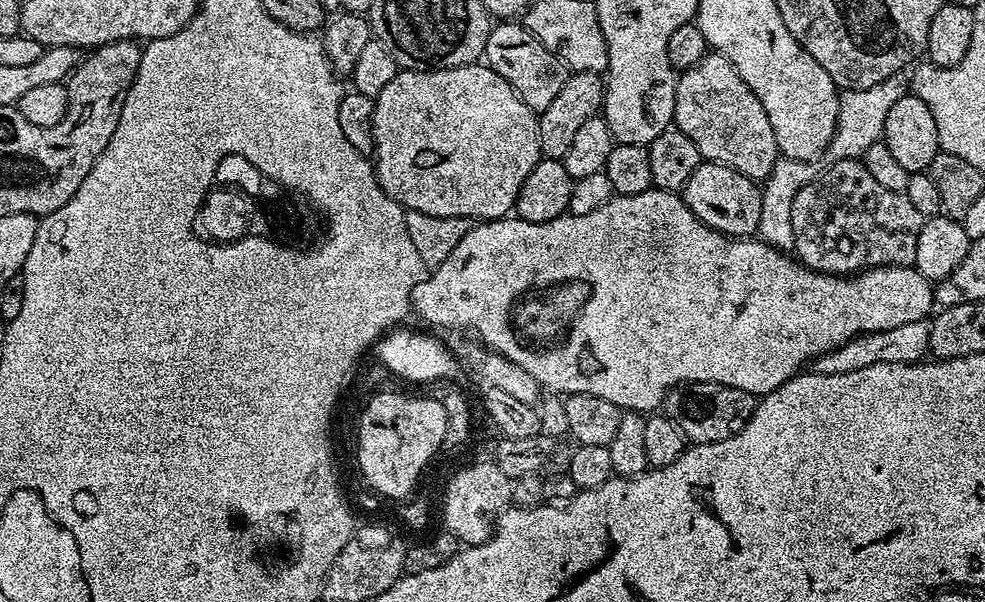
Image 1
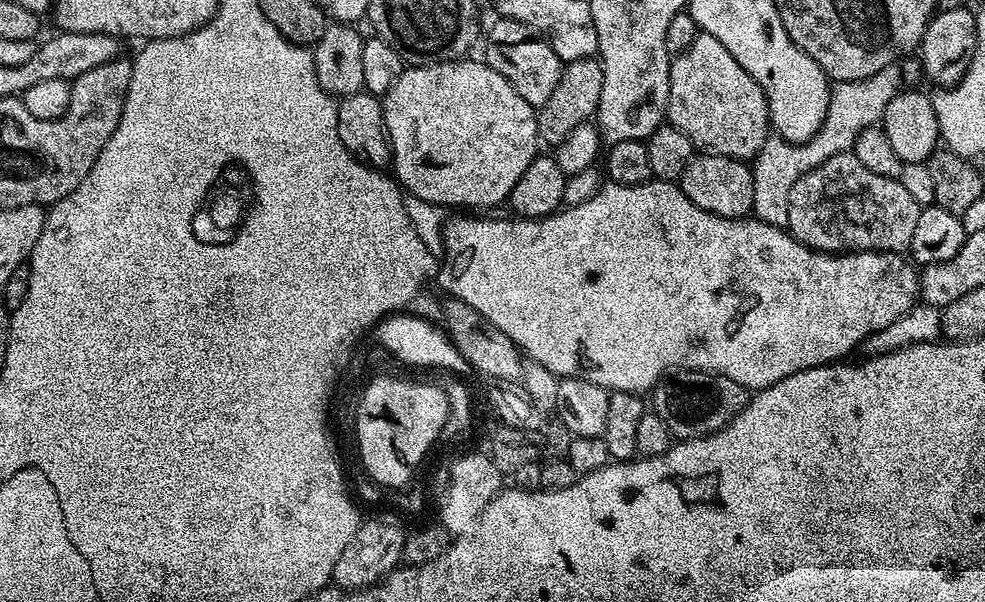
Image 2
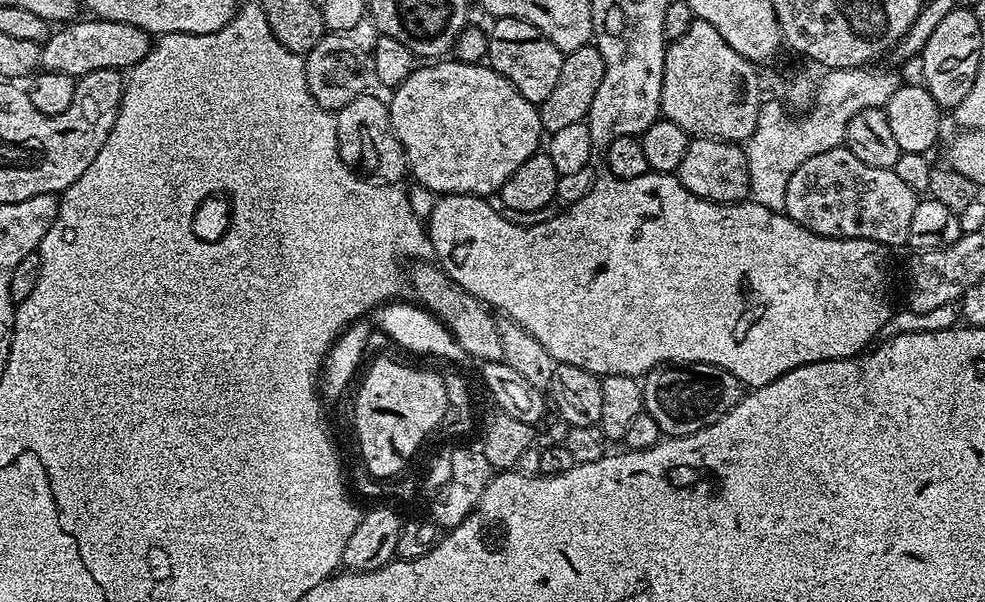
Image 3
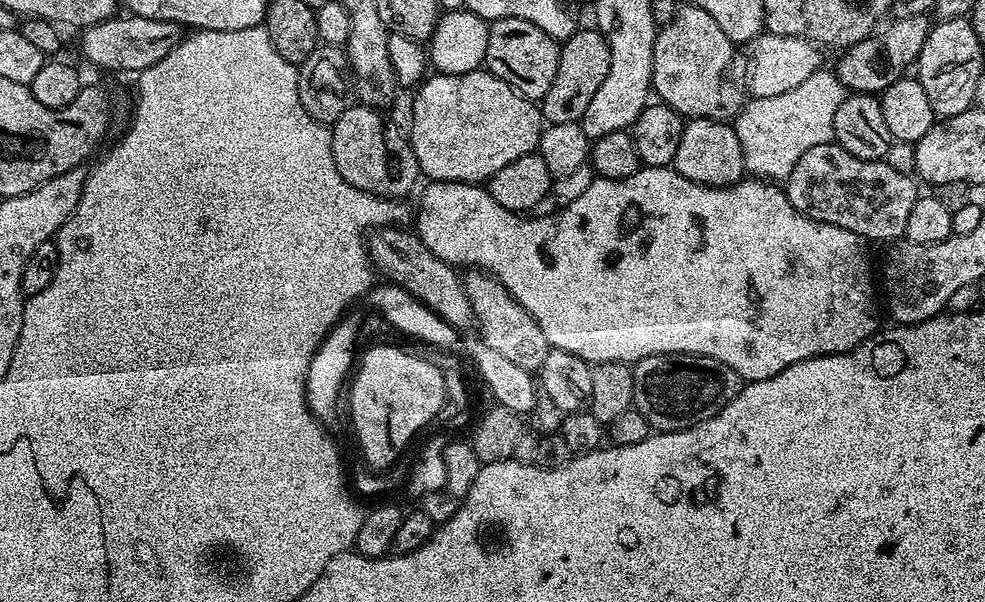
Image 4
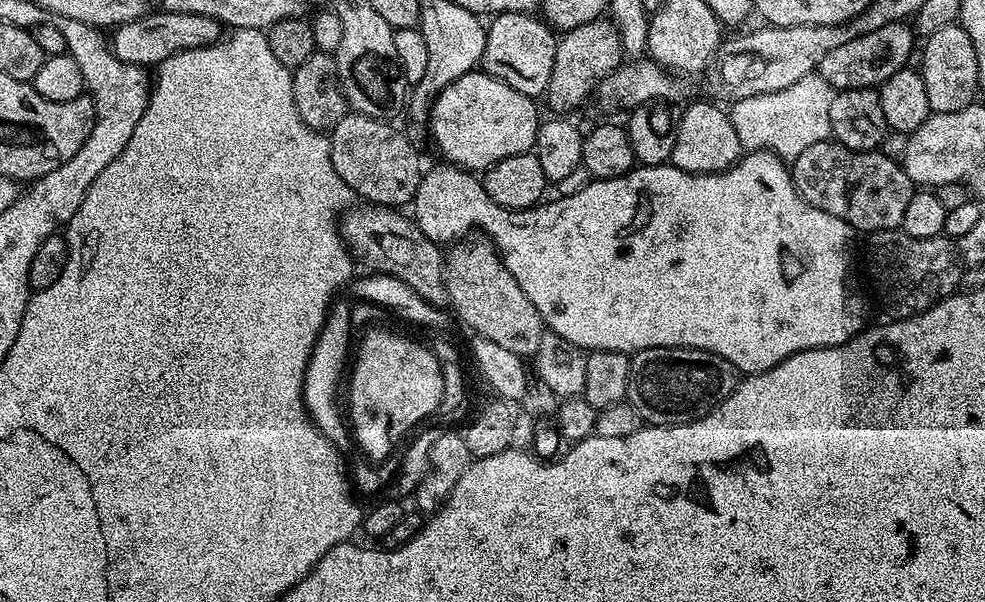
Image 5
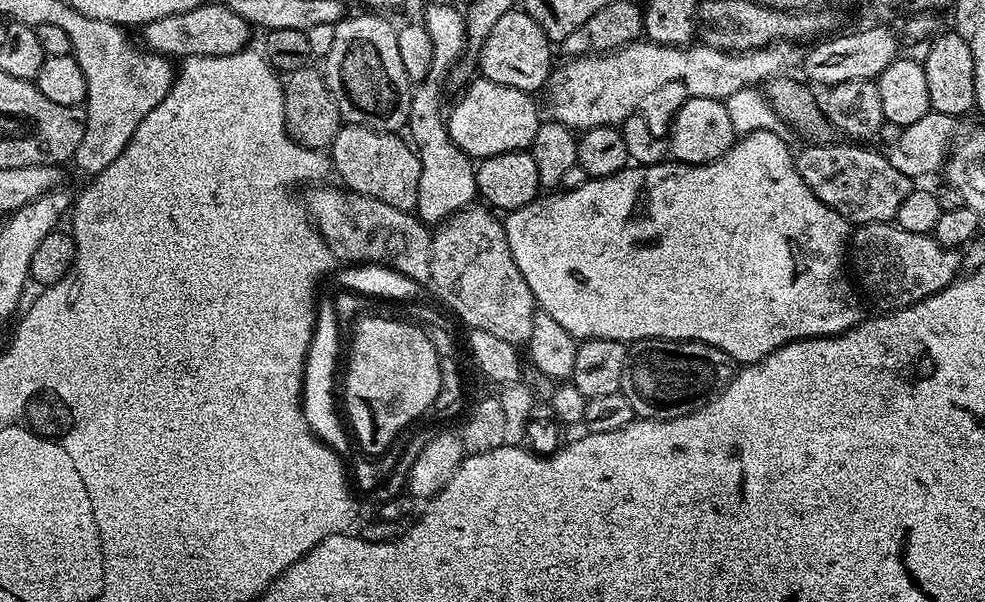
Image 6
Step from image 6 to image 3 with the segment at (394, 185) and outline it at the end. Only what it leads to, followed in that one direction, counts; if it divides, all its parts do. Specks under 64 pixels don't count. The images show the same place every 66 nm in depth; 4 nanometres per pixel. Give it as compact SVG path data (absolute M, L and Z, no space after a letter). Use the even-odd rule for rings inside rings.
M365 94L354 98L335 113L336 133L338 134L338 154L348 168L359 170L365 177L382 184L400 184L403 176L409 175L408 159L404 144L398 142L388 117L388 104L378 97Z

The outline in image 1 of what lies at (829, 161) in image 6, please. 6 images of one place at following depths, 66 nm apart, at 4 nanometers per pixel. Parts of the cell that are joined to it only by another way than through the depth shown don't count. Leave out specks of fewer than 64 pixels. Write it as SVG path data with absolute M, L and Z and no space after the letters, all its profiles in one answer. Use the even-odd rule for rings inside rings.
M859 159L839 160L828 164L825 169L821 176L820 173L813 175L812 180L794 194L790 222L794 226L792 248L795 259L816 272L847 277L883 264L915 265L918 234L926 218L914 210L910 198L902 192L886 190L886 186L880 185Z

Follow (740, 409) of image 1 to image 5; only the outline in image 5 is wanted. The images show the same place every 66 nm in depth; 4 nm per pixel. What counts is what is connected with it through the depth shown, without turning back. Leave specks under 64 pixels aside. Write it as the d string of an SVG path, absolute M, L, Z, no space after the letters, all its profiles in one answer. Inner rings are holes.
M647 348L631 353L627 403L638 410L641 421L654 424L689 424L714 411L722 401L730 398L738 383L736 367L726 358L697 348Z

